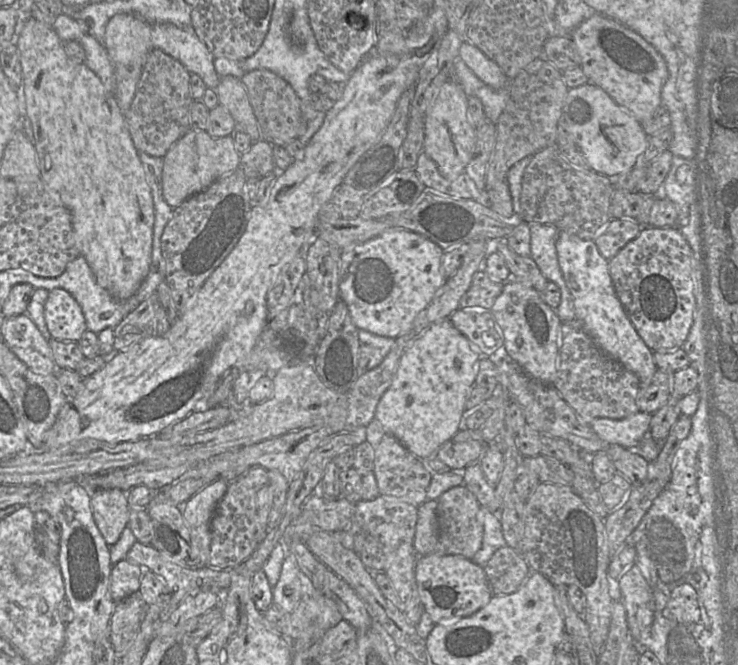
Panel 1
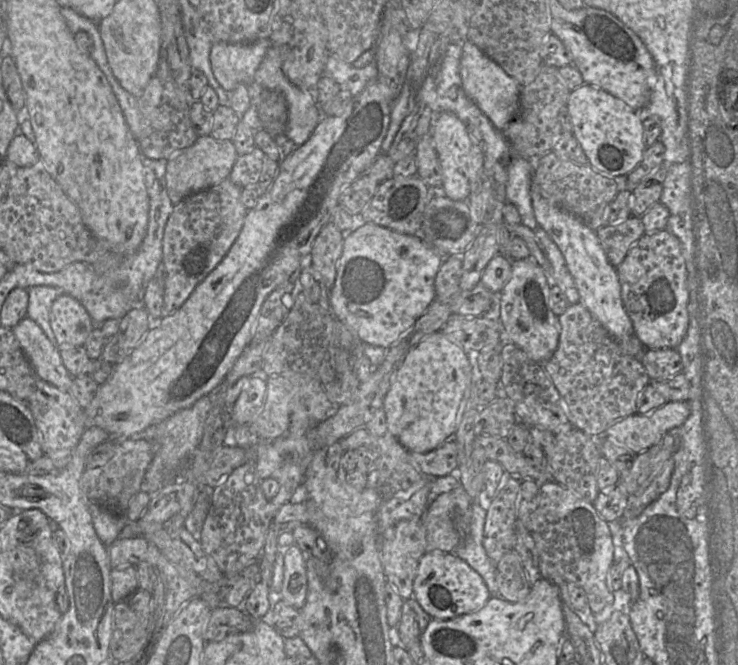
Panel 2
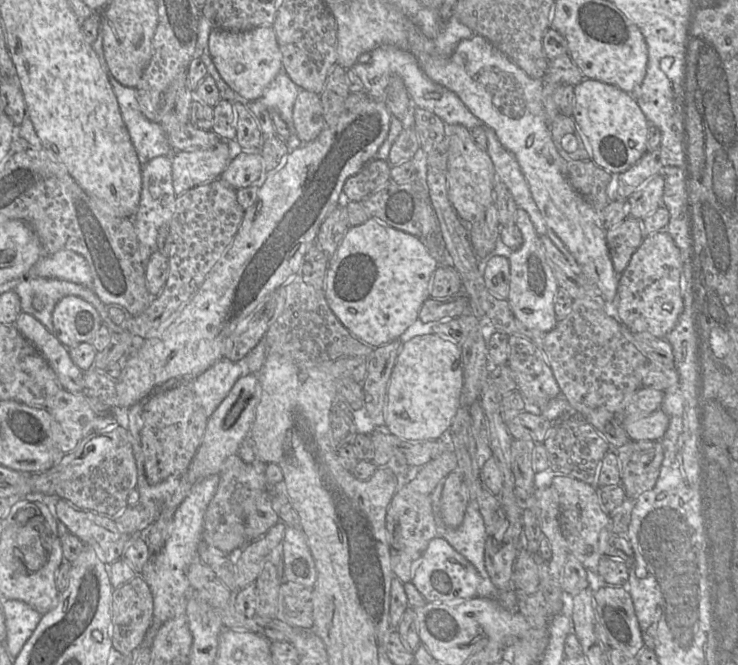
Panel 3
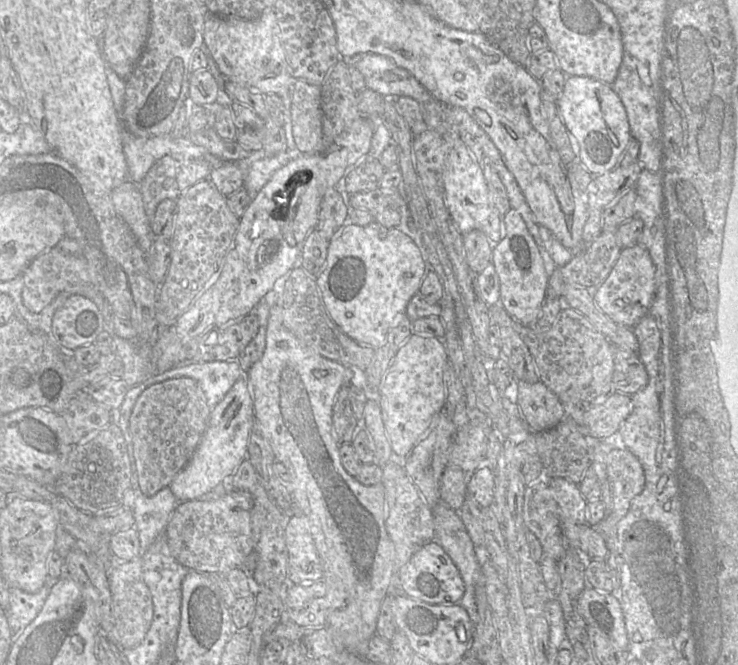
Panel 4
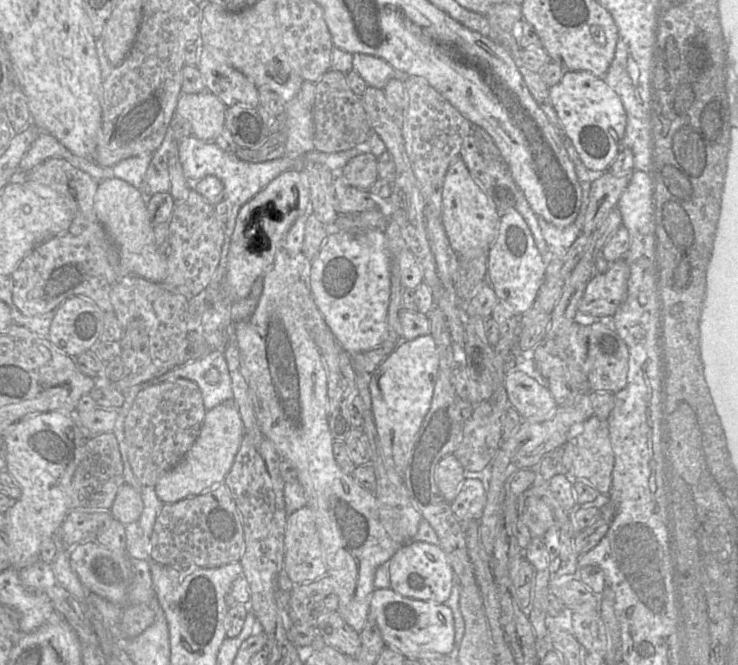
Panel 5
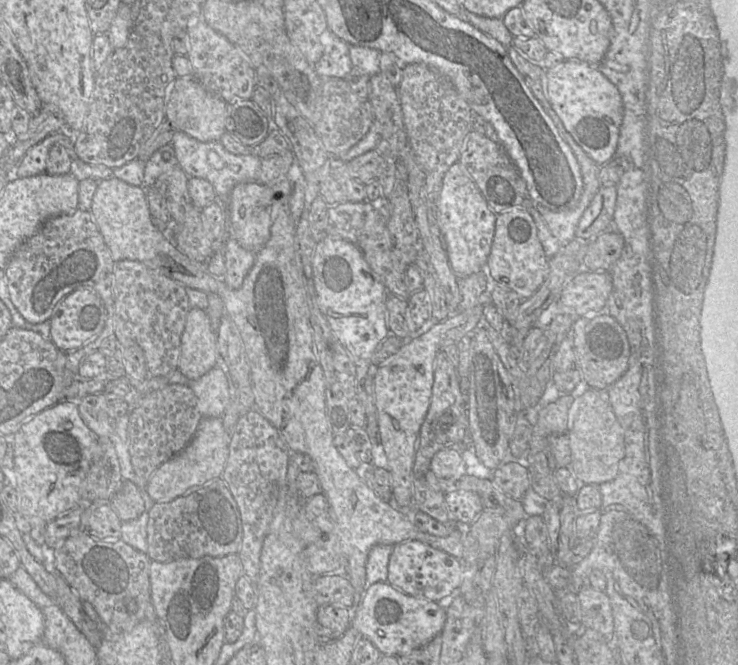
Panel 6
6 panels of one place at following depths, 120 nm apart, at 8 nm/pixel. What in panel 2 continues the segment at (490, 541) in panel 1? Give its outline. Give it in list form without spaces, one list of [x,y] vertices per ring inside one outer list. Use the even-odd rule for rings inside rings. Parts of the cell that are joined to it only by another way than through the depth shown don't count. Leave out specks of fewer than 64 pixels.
[[[474,501],[469,532],[453,553],[482,577],[490,595],[494,597],[500,595],[495,580],[496,565],[487,556],[483,546],[485,517],[486,510],[479,502]]]

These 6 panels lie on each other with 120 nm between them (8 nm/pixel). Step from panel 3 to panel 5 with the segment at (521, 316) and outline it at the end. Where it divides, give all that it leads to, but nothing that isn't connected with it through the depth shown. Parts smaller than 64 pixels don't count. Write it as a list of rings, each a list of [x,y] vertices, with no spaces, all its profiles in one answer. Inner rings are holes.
[[[513,208],[500,217],[498,233],[488,251],[487,273],[497,299],[524,314],[534,305],[545,281],[547,266],[543,262],[532,232],[522,215]]]

